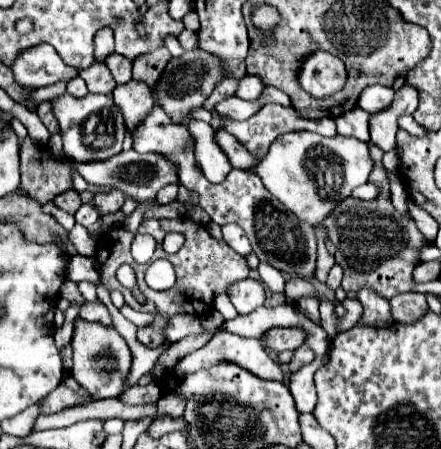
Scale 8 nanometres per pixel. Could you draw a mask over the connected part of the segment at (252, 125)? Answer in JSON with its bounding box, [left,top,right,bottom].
[221,105,337,161]

